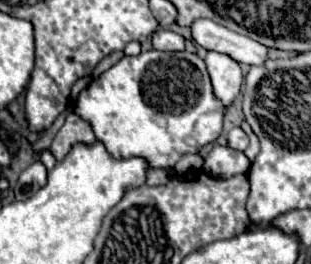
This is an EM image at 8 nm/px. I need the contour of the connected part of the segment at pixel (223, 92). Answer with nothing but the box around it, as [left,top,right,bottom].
[205,52,243,108]

